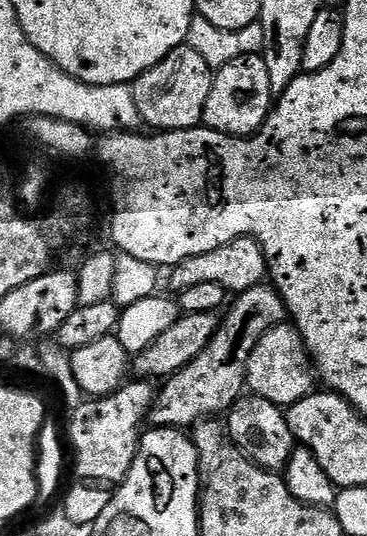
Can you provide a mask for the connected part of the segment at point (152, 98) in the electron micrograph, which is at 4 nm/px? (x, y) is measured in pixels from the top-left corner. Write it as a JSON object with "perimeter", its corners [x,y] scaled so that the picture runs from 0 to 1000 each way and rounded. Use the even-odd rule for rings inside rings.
{"perimeter":[[[501,80],[460,95],[460,103],[439,110],[439,118],[406,125],[406,132],[387,136],[371,151],[354,153],[354,160],[392,235],[414,233],[414,243],[422,244],[540,241],[553,233],[559,192],[569,192],[569,170],[580,162],[580,131],[569,118],[559,118],[559,110],[548,110],[548,103],[537,103],[537,95],[526,95]]]}

